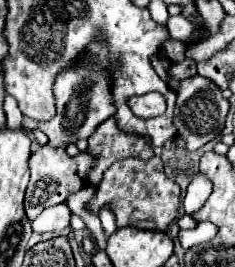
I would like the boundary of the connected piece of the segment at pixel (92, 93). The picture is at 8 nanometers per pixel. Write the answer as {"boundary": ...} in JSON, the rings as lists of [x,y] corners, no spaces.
{"boundary":[[[90,43],[88,55],[82,59],[78,67],[74,67],[68,73],[58,75],[54,83],[54,97],[56,97],[56,117],[50,119],[50,123],[38,123],[29,117],[24,117],[21,126],[27,132],[27,128],[39,128],[48,135],[48,141],[52,147],[62,147],[64,143],[76,143],[78,139],[88,139],[98,123],[110,119],[114,115],[114,105],[110,97],[110,61],[108,61],[108,49],[104,43]]]}

